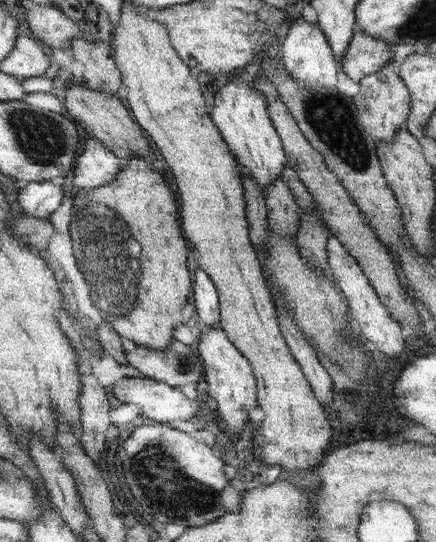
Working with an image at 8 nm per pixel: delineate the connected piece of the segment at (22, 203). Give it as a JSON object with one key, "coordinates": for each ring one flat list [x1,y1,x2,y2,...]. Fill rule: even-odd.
{"coordinates":[[34,181,17,192,17,201,22,213,40,219,50,219,50,215,62,205,66,193,64,187,49,181]]}

